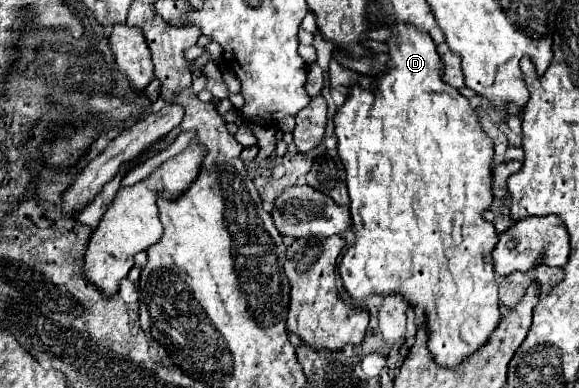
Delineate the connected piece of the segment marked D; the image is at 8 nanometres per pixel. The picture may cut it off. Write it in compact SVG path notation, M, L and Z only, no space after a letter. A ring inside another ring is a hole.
M400 21L390 23L388 27L394 33L394 37L388 41L390 57L392 57L390 71L384 76L382 74L374 76L376 82L372 91L364 91L358 85L354 85L346 103L338 109L338 113L334 117L334 125L336 125L334 133L338 137L338 155L346 167L346 181L348 181L348 193L350 193L350 215L352 215L352 229L354 229L354 245L348 247L348 251L344 253L344 257L340 261L340 277L342 277L346 293L352 299L366 299L372 295L380 295L380 297L398 295L410 307L424 313L426 331L428 331L428 351L432 353L434 361L440 367L450 369L450 367L458 367L458 363L462 363L472 353L476 353L482 345L486 345L502 317L500 301L498 301L498 281L496 281L494 263L492 263L492 255L490 255L498 241L498 233L496 233L494 225L482 217L482 211L492 203L490 161L494 155L494 145L482 131L482 127L478 123L478 115L474 109L470 109L468 99L464 99L454 87L450 87L448 83L442 81L442 77L440 77L442 61L440 61L440 55L436 53L436 45L430 39L430 35L414 29L412 25L400 23ZM456 215L462 215L462 243L458 247L452 245L452 227L454 227Z

